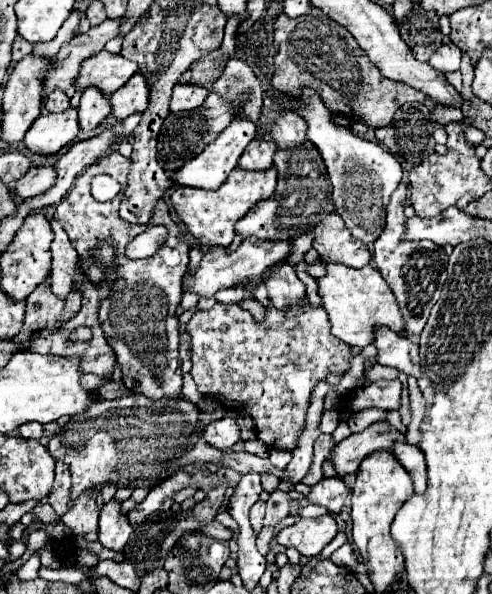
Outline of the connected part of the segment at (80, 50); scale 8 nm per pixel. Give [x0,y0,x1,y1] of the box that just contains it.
[42,18,122,100]

